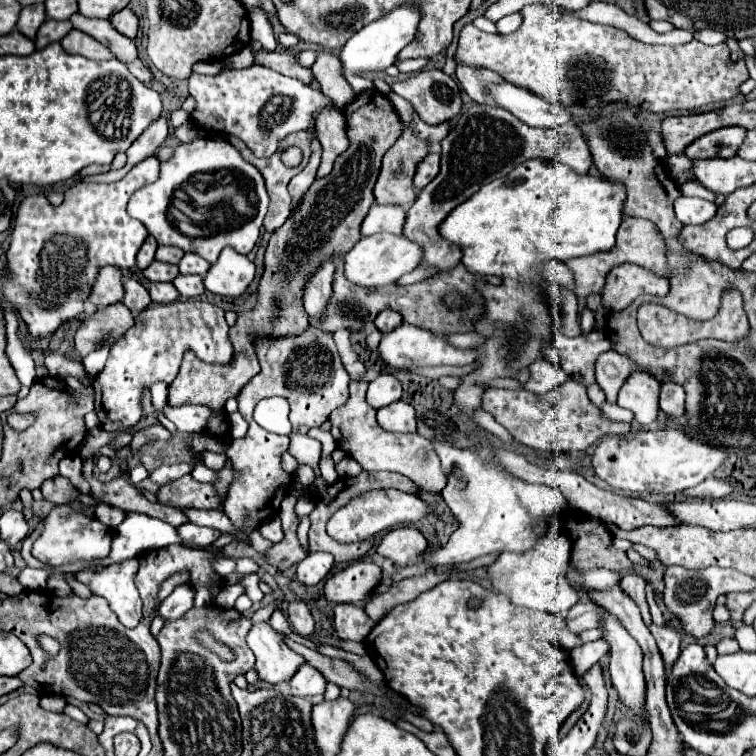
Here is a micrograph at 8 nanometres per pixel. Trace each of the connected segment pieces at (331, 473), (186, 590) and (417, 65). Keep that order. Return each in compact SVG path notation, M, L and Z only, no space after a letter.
M324 458L320 462L320 472L322 472L322 478L328 482L328 484L334 484L338 480L338 474L334 470L334 464L332 464L332 458Z
M176 586L174 592L160 604L162 620L174 622L182 618L192 608L192 600L194 600L194 590L190 590L190 586Z
M416 58L416 60L400 60L396 62L396 66L400 68L400 72L418 72L426 66L428 58Z

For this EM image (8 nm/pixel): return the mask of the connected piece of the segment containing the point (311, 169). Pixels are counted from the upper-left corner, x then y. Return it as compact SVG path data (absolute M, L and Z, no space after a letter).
M320 144L318 146L312 146L312 156L310 156L310 162L306 164L306 168L300 172L300 174L296 174L292 180L290 180L290 184L288 184L288 190L290 190L290 194L292 194L292 208L300 202L300 198L302 198L302 194L308 190L308 186L314 182L314 178L316 178L316 172L318 172L318 166L320 166L320 154L322 154L322 150L320 150Z

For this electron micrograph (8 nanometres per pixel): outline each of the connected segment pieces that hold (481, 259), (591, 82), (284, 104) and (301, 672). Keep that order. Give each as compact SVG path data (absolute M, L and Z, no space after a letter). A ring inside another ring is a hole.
M530 160L522 166L516 166L508 176L498 178L486 186L482 186L476 194L472 194L466 202L456 206L438 226L438 232L450 244L460 246L462 250L462 264L468 272L480 276L498 276L502 278L500 286L492 286L490 282L478 282L478 292L484 298L484 310L480 318L474 318L472 332L484 338L484 344L476 348L478 358L474 360L476 370L464 374L460 378L460 386L452 392L454 402L458 408L474 420L474 414L482 410L482 396L496 378L516 378L522 368L528 368L538 358L544 358L544 346L556 346L560 354L562 370L582 386L592 386L596 382L594 370L596 360L602 352L610 350L610 338L598 332L588 336L566 338L562 332L556 330L556 316L552 314L552 296L546 290L548 278L544 276L544 264L550 260L570 260L578 256L588 256L594 252L610 250L616 242L616 230L622 218L622 204L624 204L624 188L612 184L608 180L590 176L590 174L576 174L568 166L560 162L544 162L544 160Z
M544 4L524 6L520 16L520 28L508 36L486 34L470 24L464 26L454 62L492 70L508 84L526 88L544 100L552 100L556 82L562 82L558 94L562 106L590 102L590 98L604 100L606 70L606 96L612 96L614 102L622 102L630 108L642 106L648 112L694 110L714 102L726 102L740 96L740 84L748 80L744 58L730 62L730 50L726 44L706 46L692 40L684 46L650 46L634 40L626 30L578 20L562 14L556 6L546 8ZM570 86L572 96L578 98L570 98Z
M254 64L244 70L222 70L216 76L192 74L188 78L190 96L196 100L192 124L210 132L240 138L258 158L270 158L280 150L280 142L300 130L308 130L314 116L334 106L316 86L282 76L266 66Z
M302 664L298 668L298 672L294 674L294 678L290 680L290 688L294 696L316 696L316 694L324 694L326 688L326 680L324 676L314 670L314 666L310 664Z

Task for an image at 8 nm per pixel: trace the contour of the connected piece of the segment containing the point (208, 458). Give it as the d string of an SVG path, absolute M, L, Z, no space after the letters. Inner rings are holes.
M204 450L202 452L202 458L204 458L204 464L212 470L220 470L224 466L224 460L226 460L226 454L214 454L210 450Z

